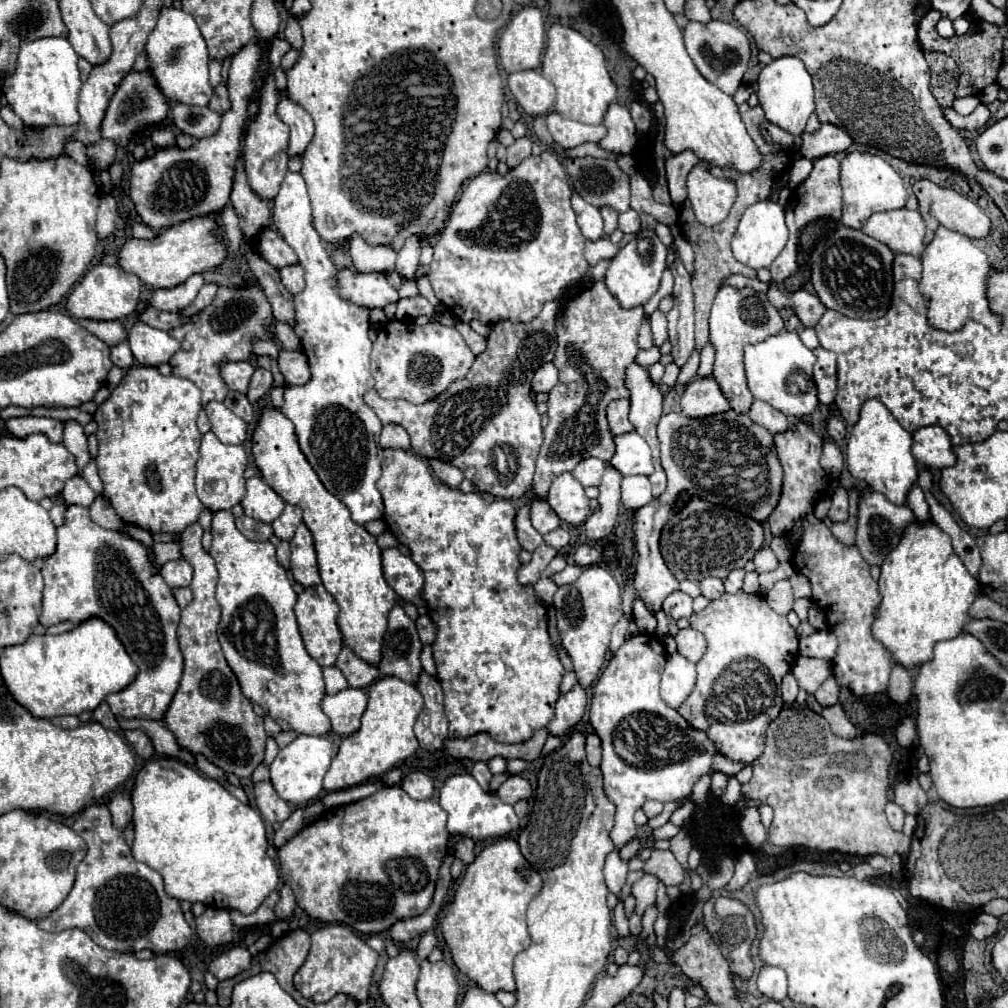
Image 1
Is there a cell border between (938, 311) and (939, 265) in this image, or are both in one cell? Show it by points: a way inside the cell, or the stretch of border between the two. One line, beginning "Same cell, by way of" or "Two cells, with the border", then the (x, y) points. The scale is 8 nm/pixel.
Same cell, by way of (947, 288)

